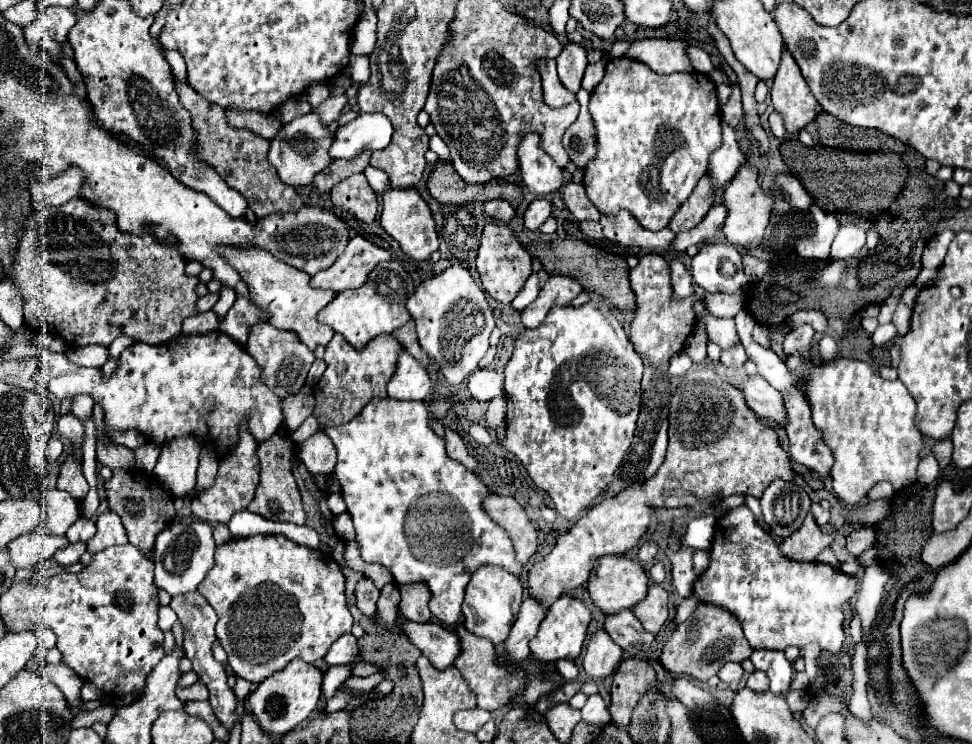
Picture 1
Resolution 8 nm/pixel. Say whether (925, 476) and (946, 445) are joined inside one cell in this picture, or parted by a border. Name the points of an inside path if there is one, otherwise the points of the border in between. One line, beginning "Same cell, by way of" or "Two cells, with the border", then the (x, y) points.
Two cells, with the border (929, 451), (935, 454), (935, 458), (937, 458), (941, 470)

